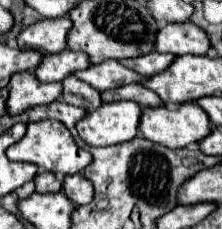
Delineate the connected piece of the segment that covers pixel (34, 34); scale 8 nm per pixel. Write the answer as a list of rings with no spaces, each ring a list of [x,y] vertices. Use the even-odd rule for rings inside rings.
[[[41,19],[21,31],[17,37],[19,47],[43,51],[43,55],[55,55],[67,49],[67,33],[71,31],[71,19]]]

